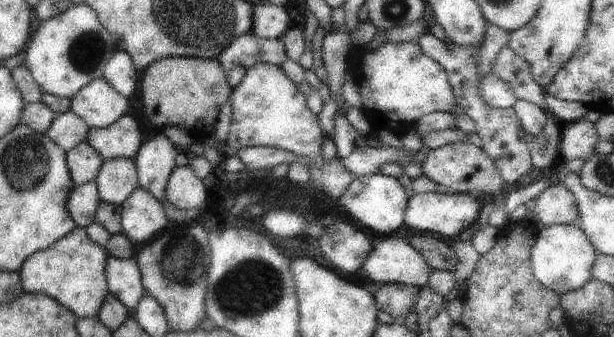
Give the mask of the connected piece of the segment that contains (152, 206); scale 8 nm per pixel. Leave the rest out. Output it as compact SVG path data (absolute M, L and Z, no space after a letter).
M135 188L119 206L122 208L122 233L134 245L151 241L167 225L163 205L146 188Z

